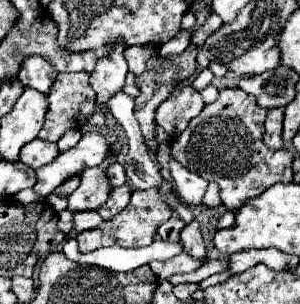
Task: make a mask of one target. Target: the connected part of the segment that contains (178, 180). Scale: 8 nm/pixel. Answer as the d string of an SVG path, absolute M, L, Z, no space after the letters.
M170 161L170 175L172 175L172 179L174 179L176 197L182 199L182 201L188 203L188 205L200 207L208 183L206 183L200 175L188 171L186 167L182 167L182 165L176 163L176 161Z

